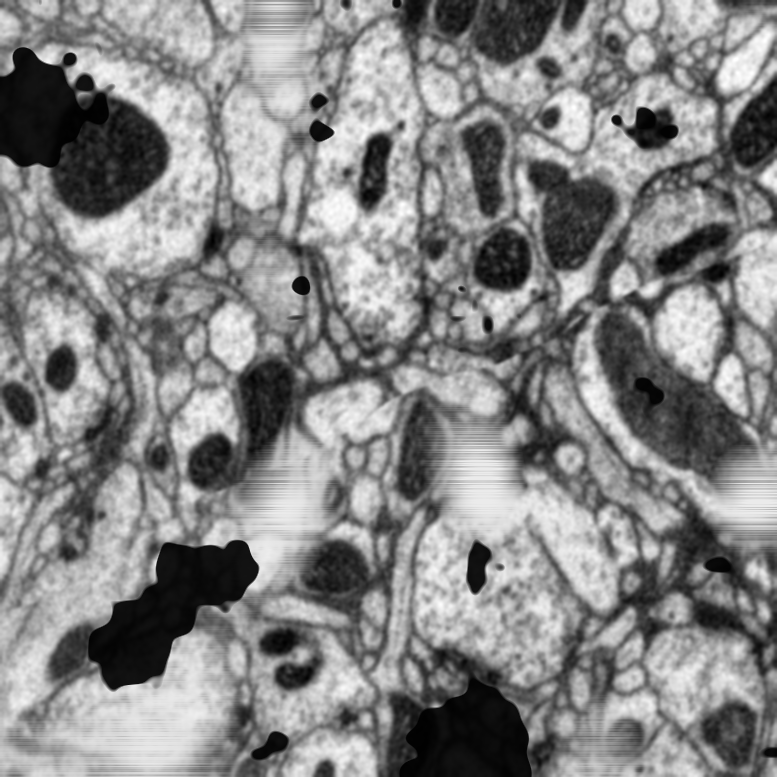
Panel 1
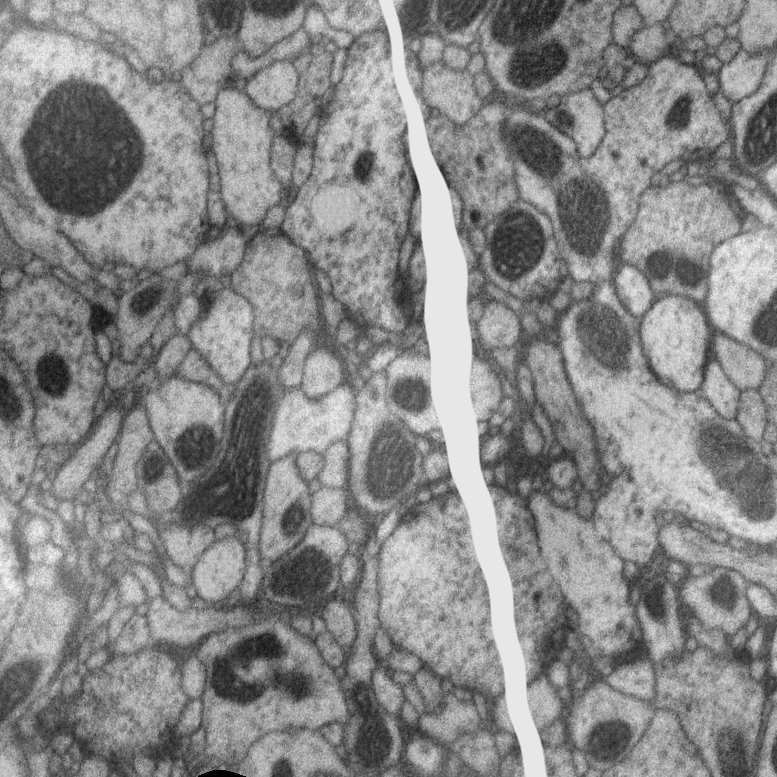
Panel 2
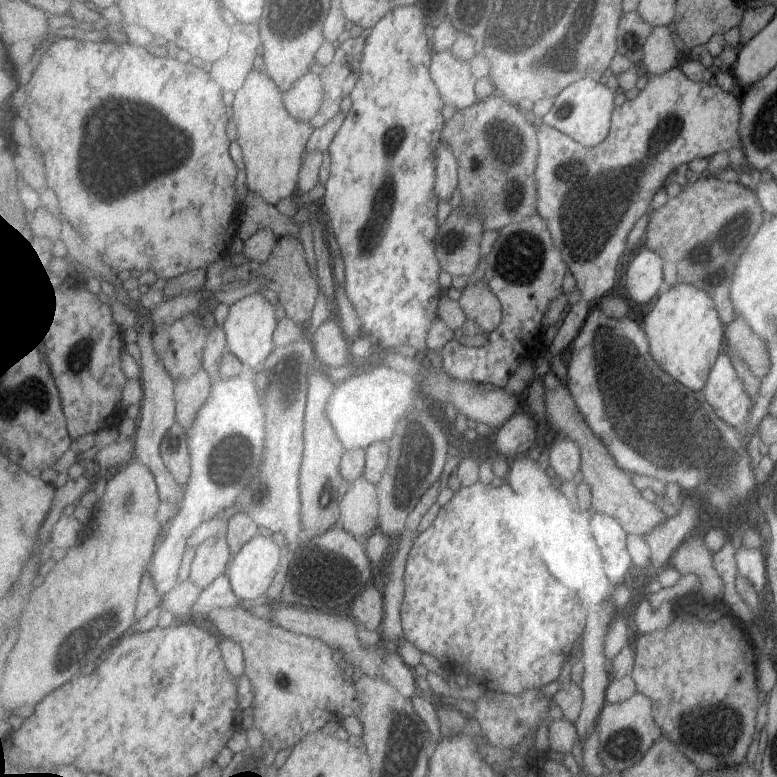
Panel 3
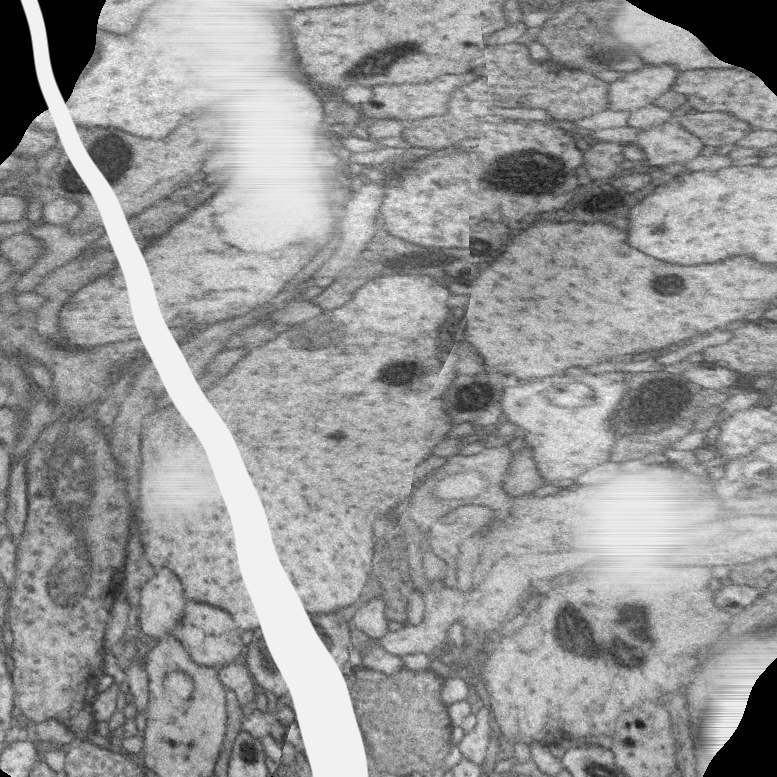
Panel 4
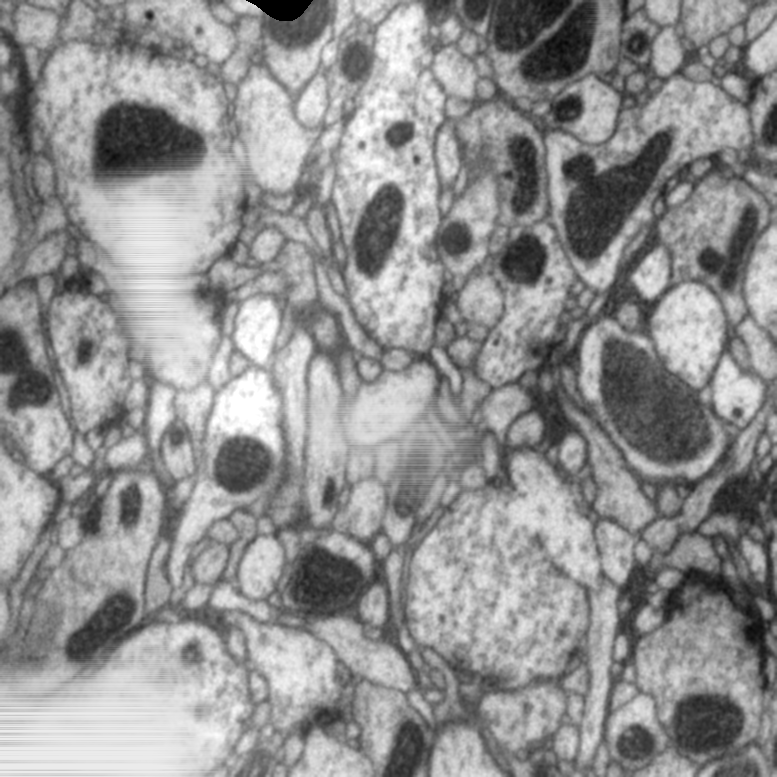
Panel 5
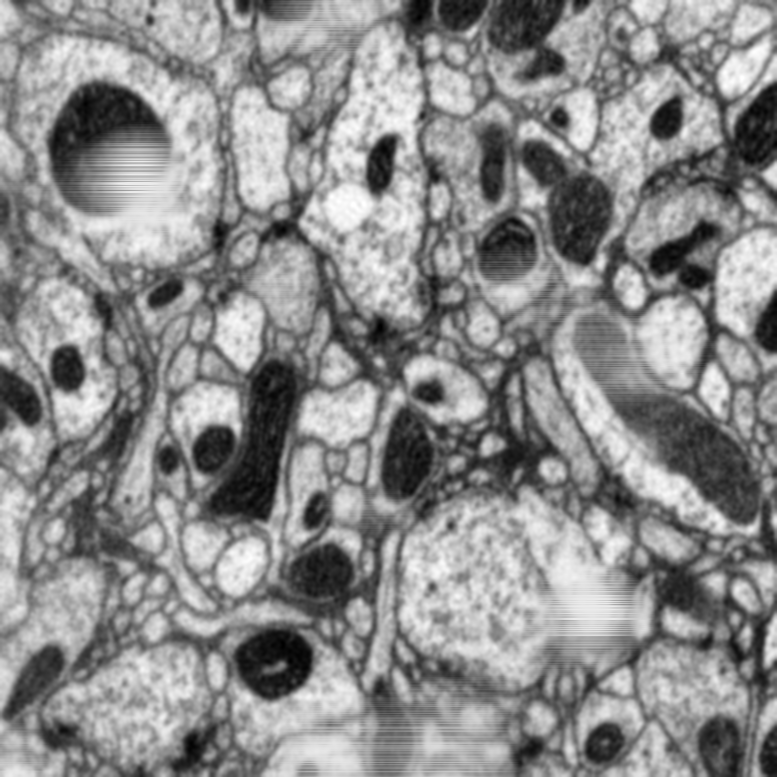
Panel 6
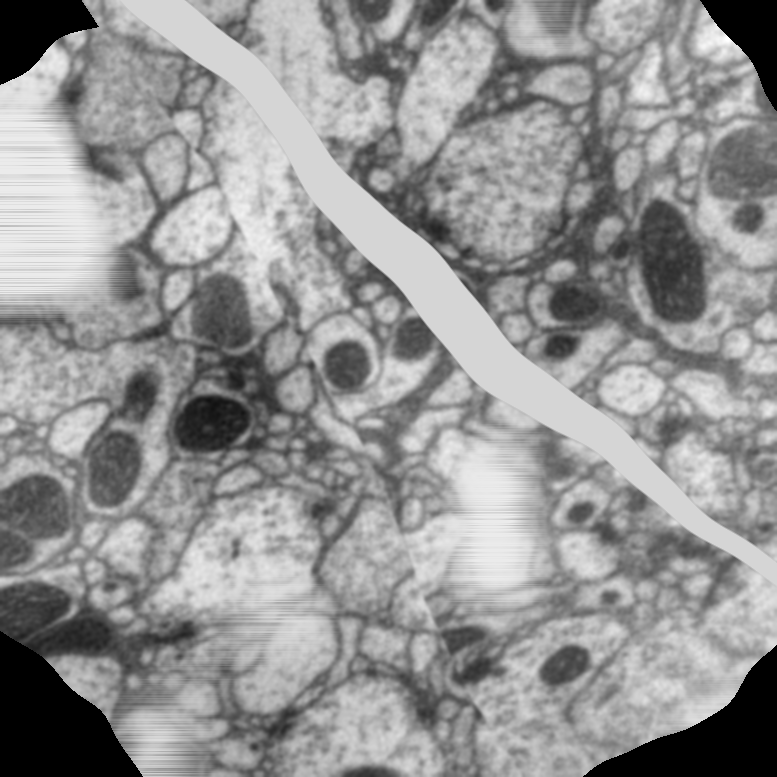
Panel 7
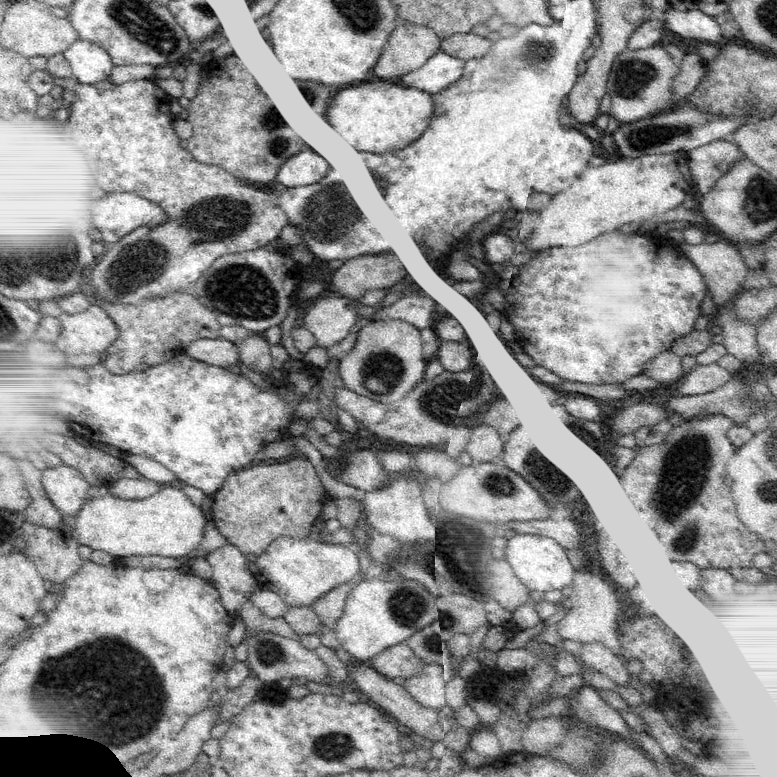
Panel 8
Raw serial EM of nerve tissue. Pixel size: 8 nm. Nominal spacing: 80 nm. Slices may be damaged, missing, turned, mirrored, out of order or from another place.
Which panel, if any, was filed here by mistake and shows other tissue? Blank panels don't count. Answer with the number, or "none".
4

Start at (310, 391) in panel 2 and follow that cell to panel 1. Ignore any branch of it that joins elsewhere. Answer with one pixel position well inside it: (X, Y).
(322, 361)

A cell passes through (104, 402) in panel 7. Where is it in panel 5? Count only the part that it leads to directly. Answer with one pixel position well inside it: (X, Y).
(589, 109)

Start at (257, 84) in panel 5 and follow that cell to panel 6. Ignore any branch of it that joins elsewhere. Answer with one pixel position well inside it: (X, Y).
(261, 142)

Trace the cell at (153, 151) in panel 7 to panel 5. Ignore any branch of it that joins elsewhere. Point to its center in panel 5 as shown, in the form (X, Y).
(767, 358)

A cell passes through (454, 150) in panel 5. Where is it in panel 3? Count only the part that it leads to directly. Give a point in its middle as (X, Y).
(447, 166)

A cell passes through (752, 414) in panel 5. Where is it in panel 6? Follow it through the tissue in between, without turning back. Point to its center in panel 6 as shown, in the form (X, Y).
(716, 390)

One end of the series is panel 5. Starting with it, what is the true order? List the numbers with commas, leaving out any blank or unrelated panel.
5, 3, 1, 6, 2, 8, 7

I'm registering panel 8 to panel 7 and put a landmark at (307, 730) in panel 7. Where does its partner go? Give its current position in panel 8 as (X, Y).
(120, 592)

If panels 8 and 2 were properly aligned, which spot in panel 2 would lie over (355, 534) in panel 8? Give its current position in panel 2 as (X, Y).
(256, 385)

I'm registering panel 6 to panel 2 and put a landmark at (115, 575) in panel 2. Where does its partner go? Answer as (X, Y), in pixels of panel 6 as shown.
(126, 573)

